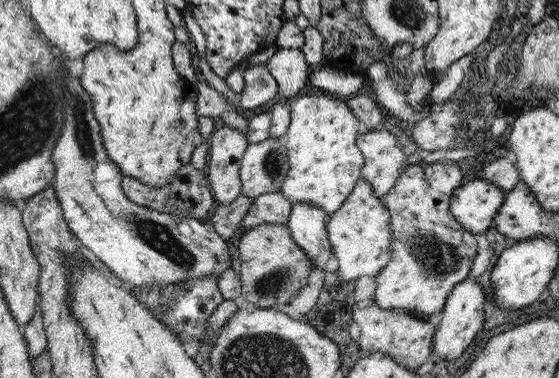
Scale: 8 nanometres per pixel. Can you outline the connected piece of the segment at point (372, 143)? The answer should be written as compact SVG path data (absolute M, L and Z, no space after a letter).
M379 127L361 131L355 145L363 156L359 179L365 179L375 197L381 197L395 185L405 171L406 156L395 143L395 136Z

